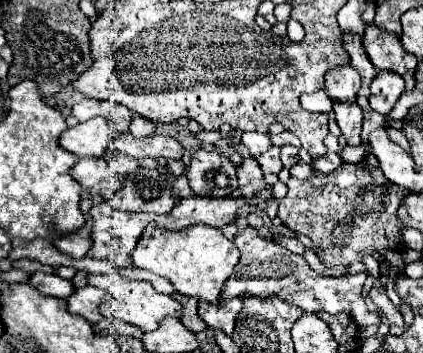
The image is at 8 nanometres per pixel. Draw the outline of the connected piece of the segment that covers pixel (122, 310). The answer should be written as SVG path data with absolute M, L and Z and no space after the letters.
M106 272L106 274L90 274L88 284L98 286L106 292L106 302L102 306L102 316L104 318L128 322L128 324L140 328L142 332L156 330L160 320L166 318L166 316L176 316L178 318L182 314L182 306L174 298L156 292L152 288L152 284L142 282L142 280L124 280L116 272Z

